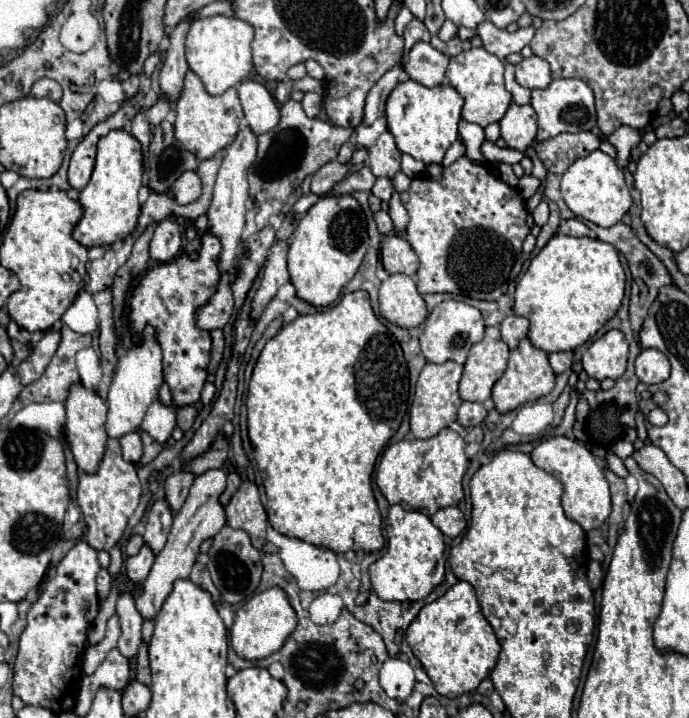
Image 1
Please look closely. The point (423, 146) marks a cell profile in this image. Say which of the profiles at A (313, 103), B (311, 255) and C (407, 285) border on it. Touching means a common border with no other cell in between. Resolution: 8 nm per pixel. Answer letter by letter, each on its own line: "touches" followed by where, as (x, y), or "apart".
A: apart
B: apart
C: apart

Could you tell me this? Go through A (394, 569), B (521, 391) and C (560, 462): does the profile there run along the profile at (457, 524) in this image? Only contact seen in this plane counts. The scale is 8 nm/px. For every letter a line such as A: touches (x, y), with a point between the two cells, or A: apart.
A: touches (438, 528)
B: apart
C: apart

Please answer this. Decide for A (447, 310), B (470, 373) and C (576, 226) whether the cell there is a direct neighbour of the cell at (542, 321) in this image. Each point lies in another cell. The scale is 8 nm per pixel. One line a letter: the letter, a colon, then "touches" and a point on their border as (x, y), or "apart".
A: apart
B: apart
C: touches (566, 234)

